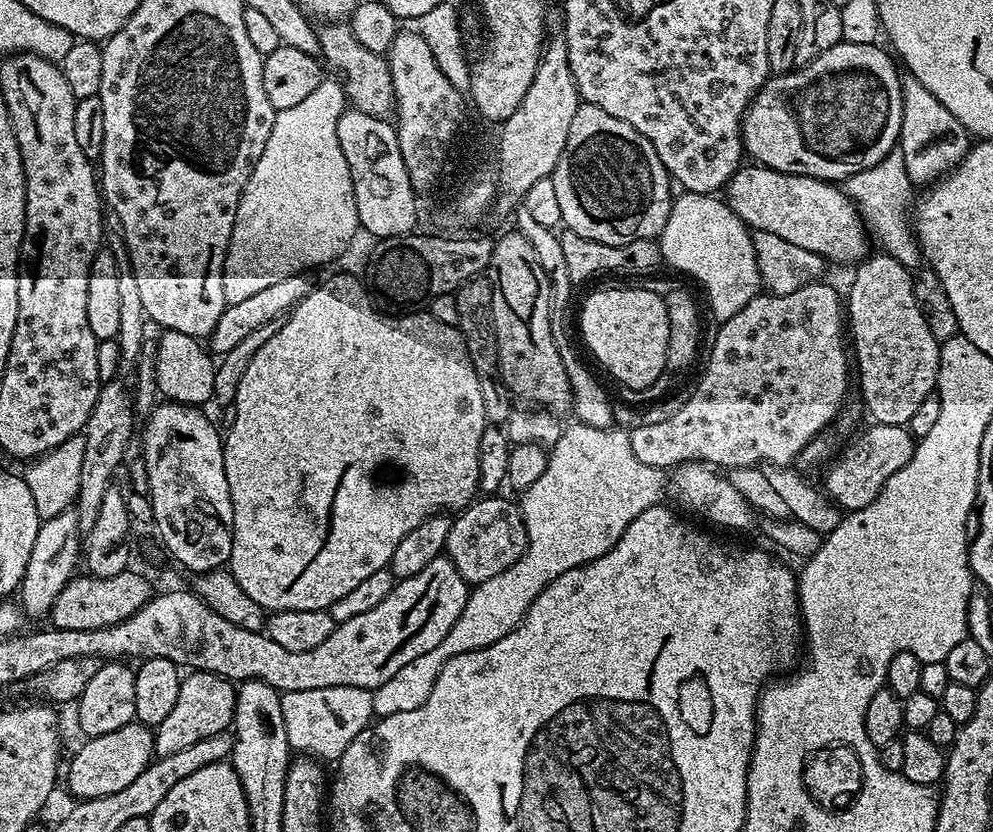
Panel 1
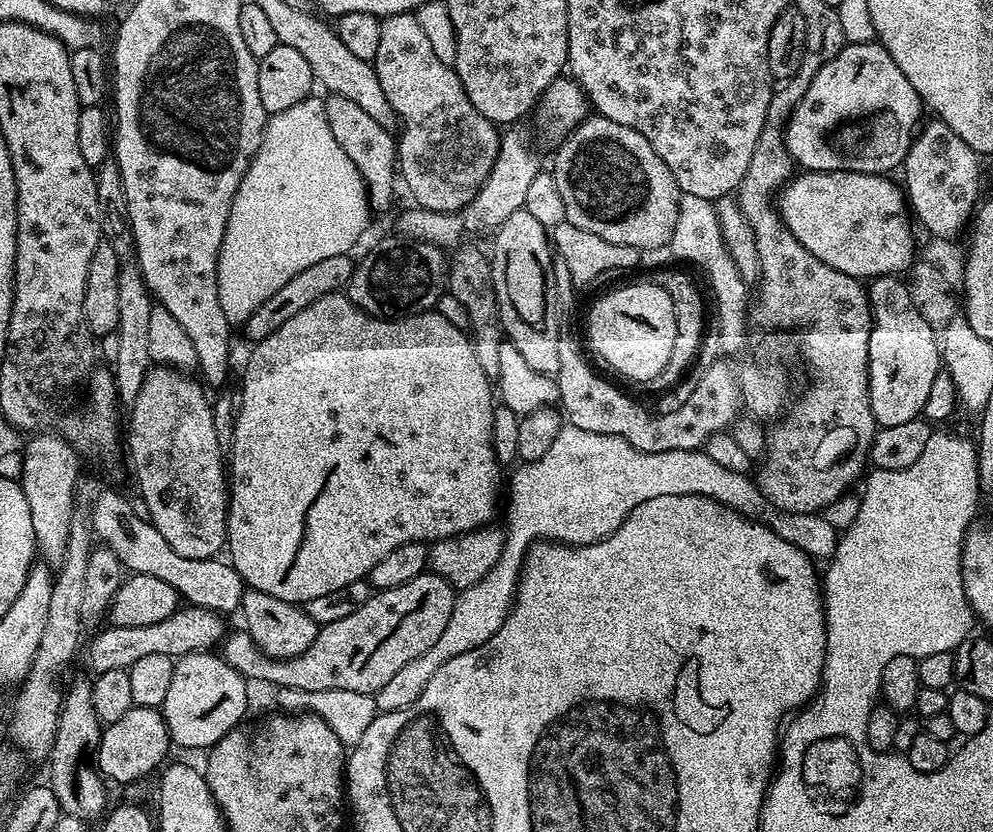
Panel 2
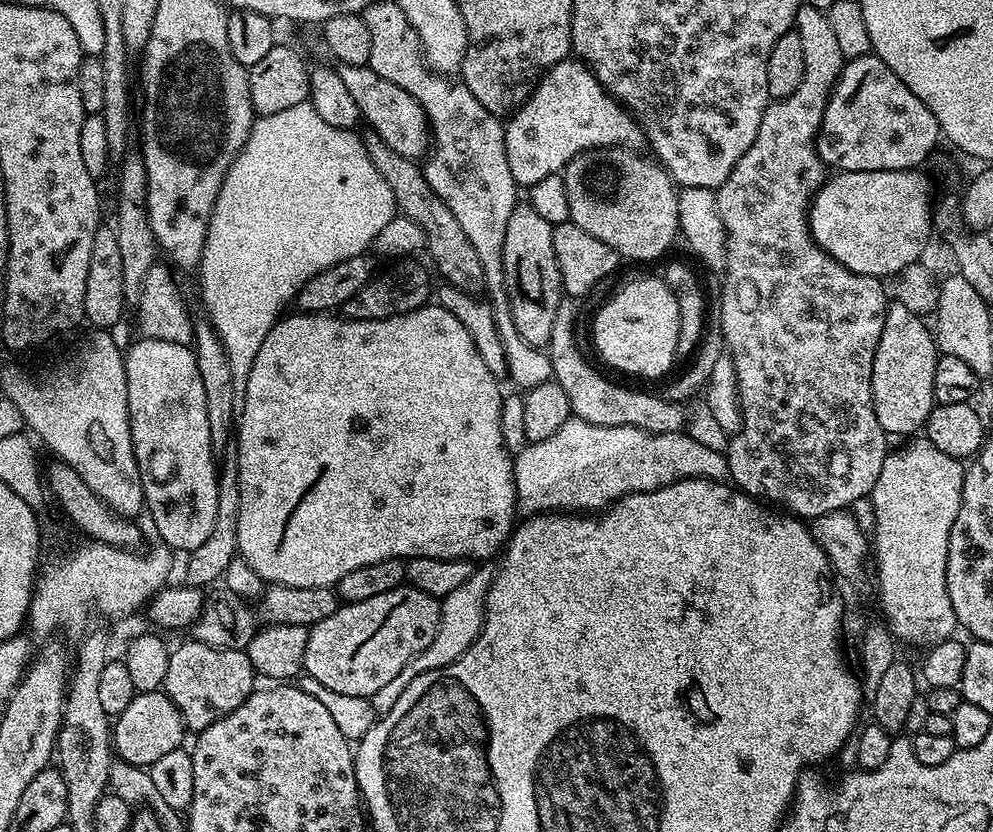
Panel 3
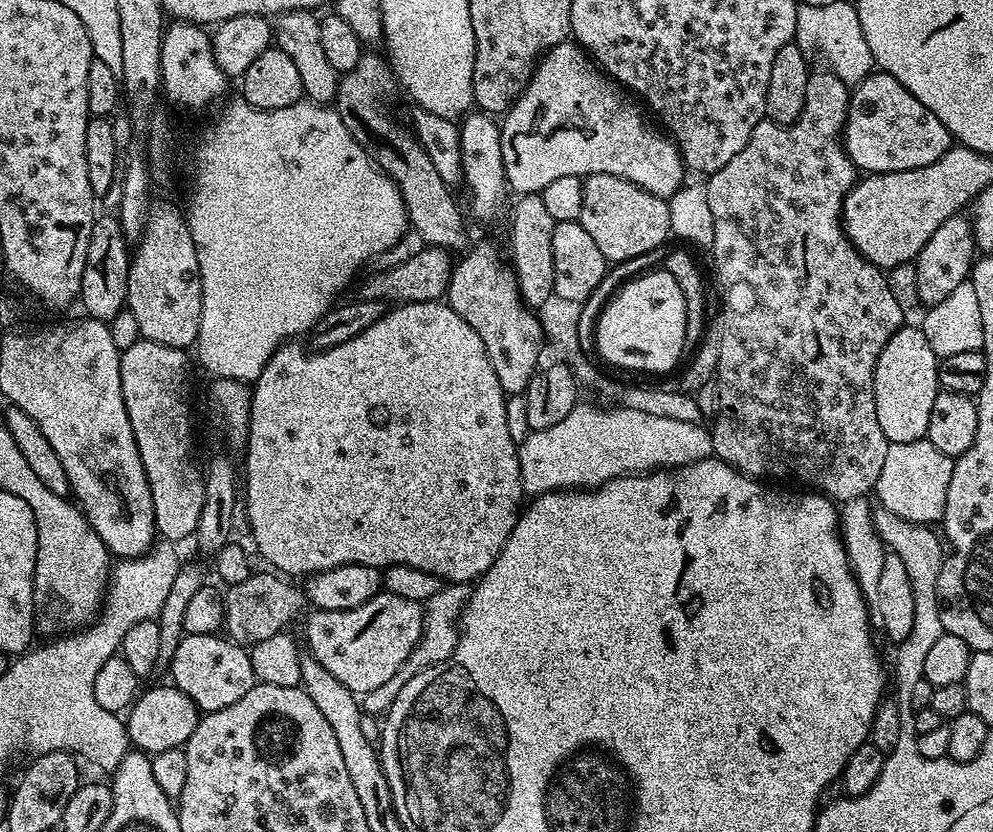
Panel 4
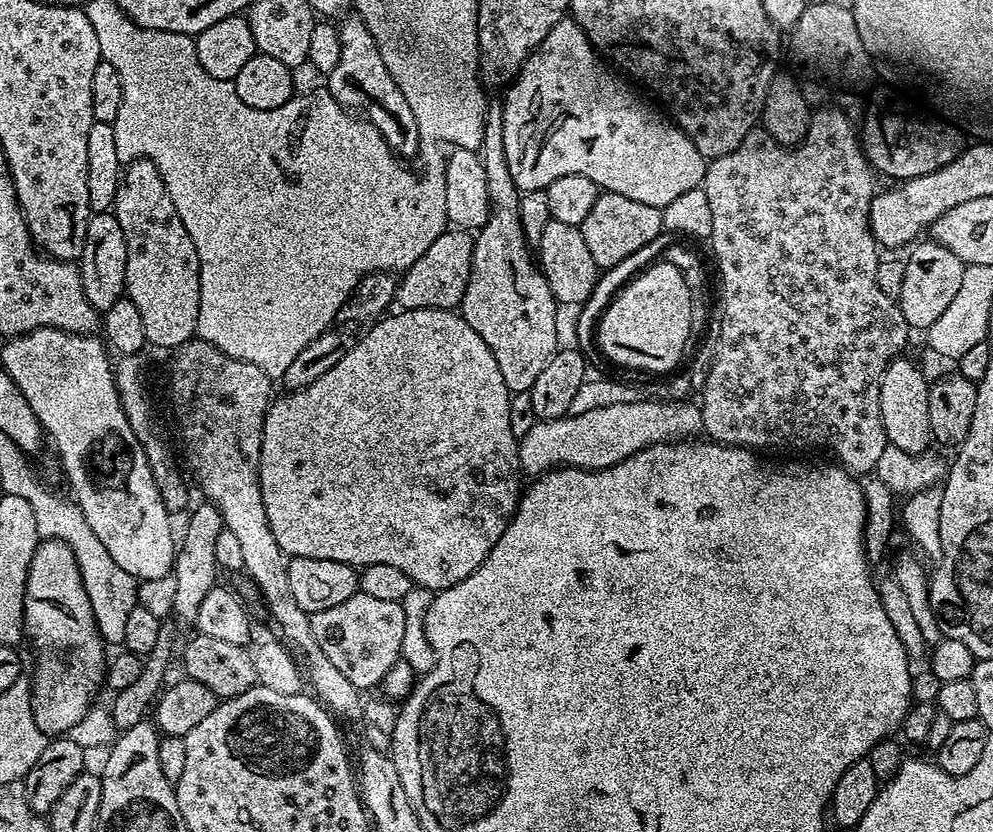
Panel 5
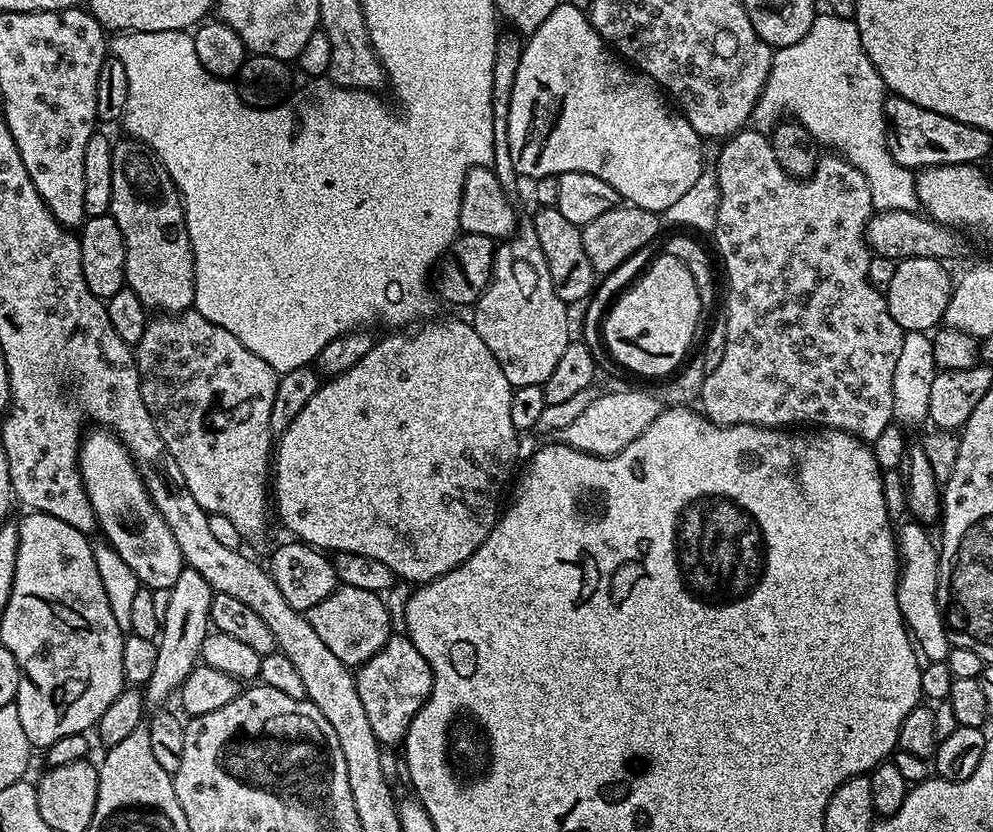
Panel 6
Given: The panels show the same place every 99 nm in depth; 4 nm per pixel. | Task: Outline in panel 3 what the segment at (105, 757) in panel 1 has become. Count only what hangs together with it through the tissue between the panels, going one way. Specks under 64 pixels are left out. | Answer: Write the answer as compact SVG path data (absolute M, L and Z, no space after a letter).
M137 692L136 697L122 710L122 714L115 717L114 727L111 729L112 747L115 755L128 764L150 766L158 762L158 758L170 754L170 750L181 747L185 742L186 729L184 719L174 706L174 702L166 693Z

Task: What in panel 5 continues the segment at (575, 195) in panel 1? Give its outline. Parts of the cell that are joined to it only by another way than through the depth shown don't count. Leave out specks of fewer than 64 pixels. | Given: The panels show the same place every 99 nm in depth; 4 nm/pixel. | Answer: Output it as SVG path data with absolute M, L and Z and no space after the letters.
M601 191L594 202L590 214L578 225L582 238L586 238L586 246L594 257L597 269L612 270L612 260L620 265L628 262L635 252L652 244L665 231L663 211L654 206L646 206L646 202L634 202L634 198L622 198L622 194Z

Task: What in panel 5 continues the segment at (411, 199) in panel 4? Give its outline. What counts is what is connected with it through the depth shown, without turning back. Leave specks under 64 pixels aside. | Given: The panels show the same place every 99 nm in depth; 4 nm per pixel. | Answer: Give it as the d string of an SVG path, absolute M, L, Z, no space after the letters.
M358 14L345 15L338 27L342 38L342 54L338 58L338 66L326 74L326 90L343 108L355 110L362 114L363 119L370 121L397 156L409 158L420 148L422 124L417 120L414 110L410 110L407 91L394 82L382 50L378 50L374 34L370 34L367 24Z

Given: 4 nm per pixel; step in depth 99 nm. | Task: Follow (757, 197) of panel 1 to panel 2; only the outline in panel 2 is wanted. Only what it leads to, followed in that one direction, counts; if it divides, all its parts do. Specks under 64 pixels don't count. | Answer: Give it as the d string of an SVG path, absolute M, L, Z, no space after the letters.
M804 170L799 174L793 175L780 189L778 211L790 234L794 234L814 258L857 278L894 276L913 263L913 221L905 193L897 181L895 184L888 180L892 178L875 172Z

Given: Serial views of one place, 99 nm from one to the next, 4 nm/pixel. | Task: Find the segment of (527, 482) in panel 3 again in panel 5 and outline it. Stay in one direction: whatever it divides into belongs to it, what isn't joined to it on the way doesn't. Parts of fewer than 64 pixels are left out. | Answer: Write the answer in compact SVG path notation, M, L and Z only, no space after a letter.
M642 398L638 402L618 402L618 406L602 406L602 410L586 410L586 414L569 414L562 418L554 418L553 420L537 420L534 426L530 426L529 432L525 436L519 437L518 440L518 458L520 459L521 473L527 474L529 477L535 478L543 473L551 472L554 468L567 466L570 468L609 468L618 462L622 462L627 456L638 454L644 448L648 448L651 444L667 444L669 442L680 442L685 438L695 437L697 434L703 433L704 423L702 422L702 414L700 413L700 404L687 404L684 400L648 400Z

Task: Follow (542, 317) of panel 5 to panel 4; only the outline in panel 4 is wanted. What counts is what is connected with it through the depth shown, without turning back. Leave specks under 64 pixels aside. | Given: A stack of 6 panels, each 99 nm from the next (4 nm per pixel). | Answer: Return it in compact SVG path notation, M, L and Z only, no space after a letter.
M476 244L463 253L461 260L455 261L452 277L448 283L446 303L452 307L454 314L470 326L474 326L478 338L482 338L482 346L486 346L486 354L490 358L490 366L494 366L494 374L498 374L498 382L508 396L519 396L528 388L532 375L538 371L541 350L545 347L545 335L540 317L520 296L520 287L516 281L516 274L500 257L500 252L492 244Z

